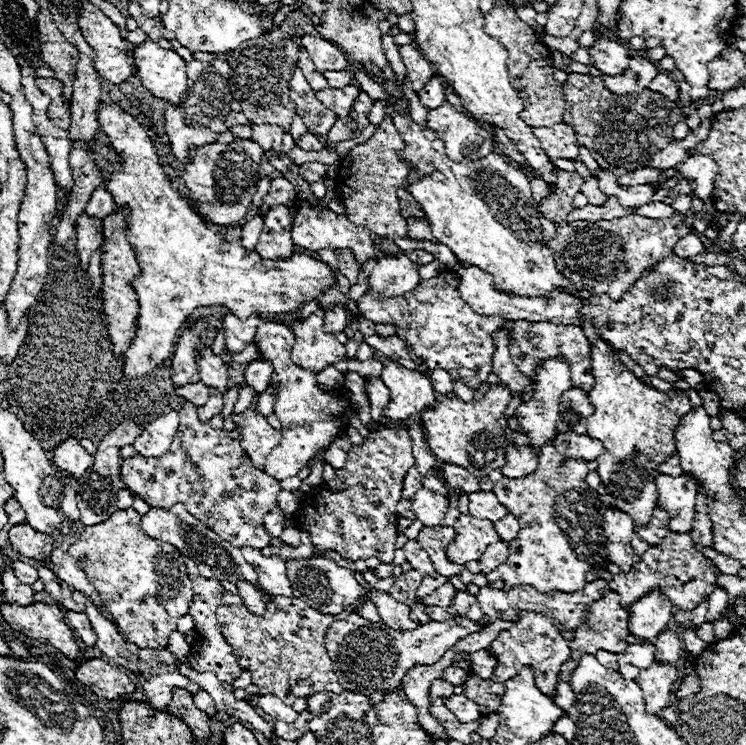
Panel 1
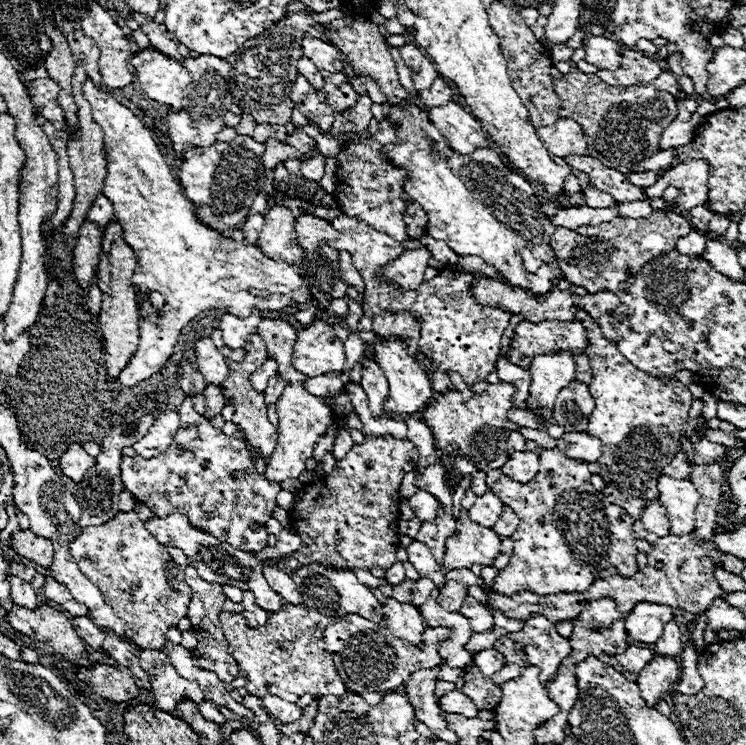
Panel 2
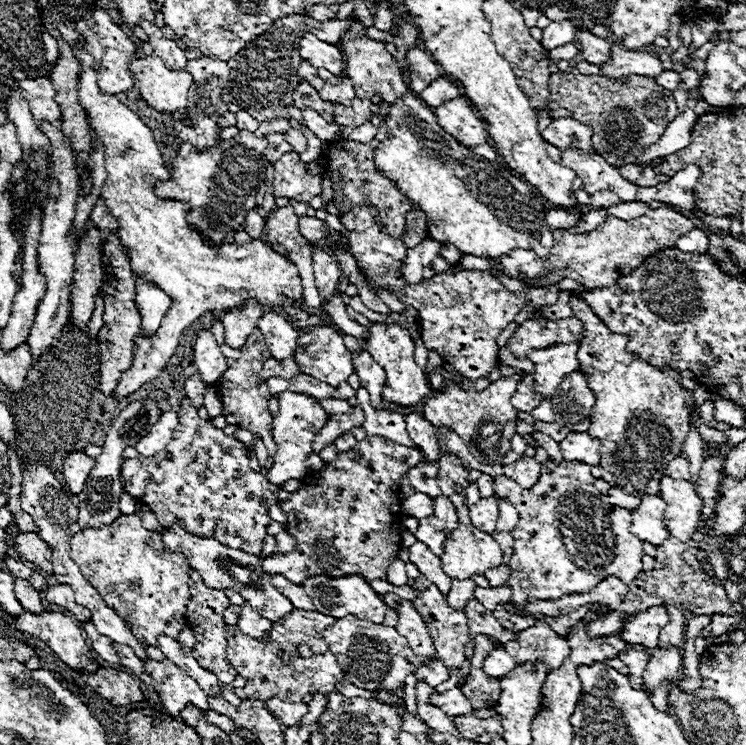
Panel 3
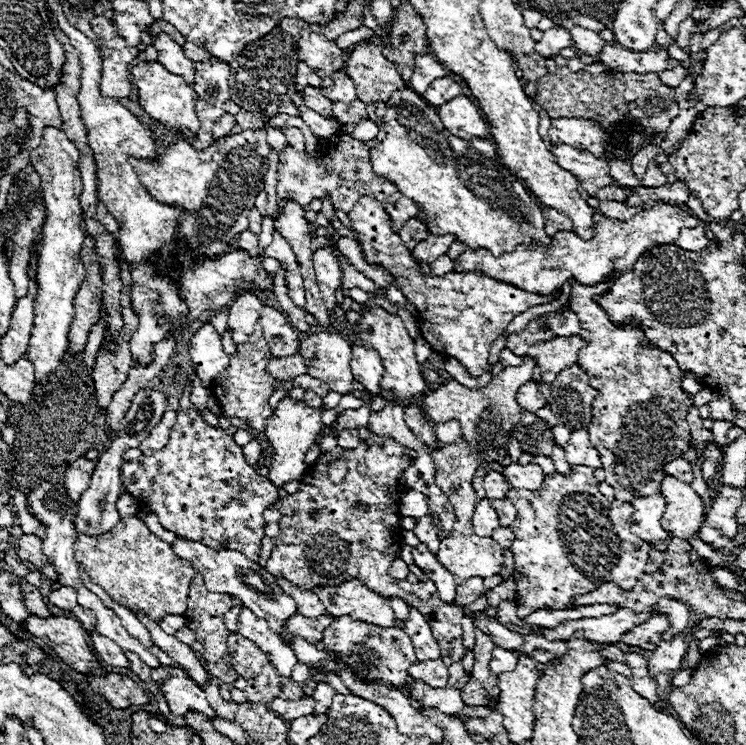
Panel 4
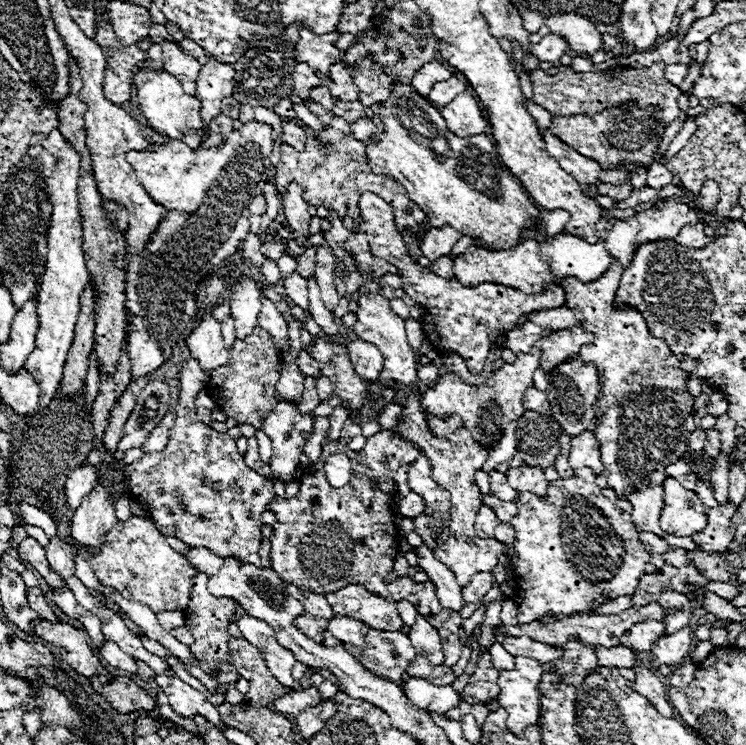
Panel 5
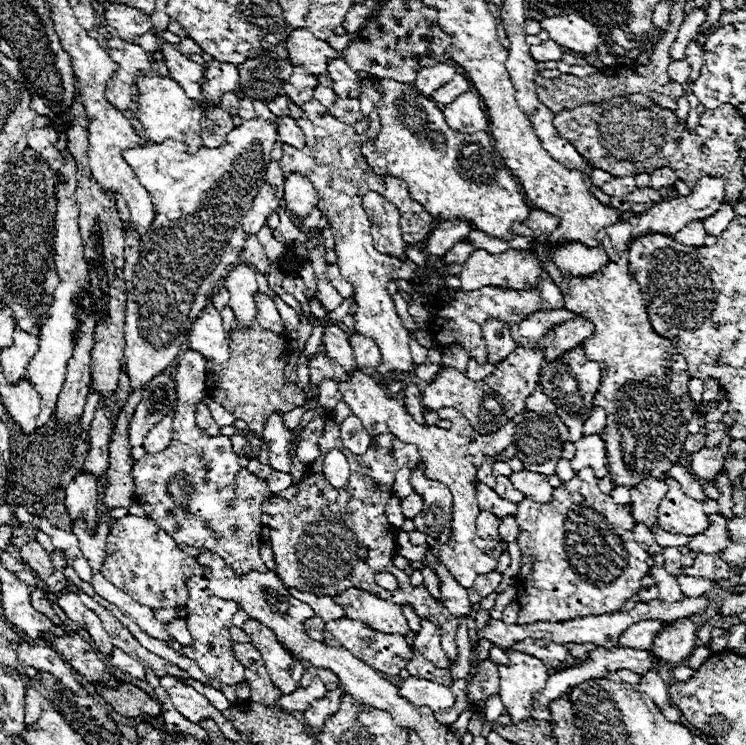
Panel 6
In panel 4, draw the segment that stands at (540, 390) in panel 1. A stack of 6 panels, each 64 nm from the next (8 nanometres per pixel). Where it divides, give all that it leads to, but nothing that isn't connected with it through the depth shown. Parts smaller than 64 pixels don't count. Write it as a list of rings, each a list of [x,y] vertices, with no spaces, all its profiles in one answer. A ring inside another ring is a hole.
[[[556,336],[552,340],[534,344],[528,350],[528,356],[536,358],[536,366],[542,372],[542,380],[546,384],[550,384],[552,380],[556,380],[556,372],[560,372],[560,368],[568,368],[568,364],[576,364],[578,360],[578,352],[580,348],[584,348],[588,342],[580,336]]]

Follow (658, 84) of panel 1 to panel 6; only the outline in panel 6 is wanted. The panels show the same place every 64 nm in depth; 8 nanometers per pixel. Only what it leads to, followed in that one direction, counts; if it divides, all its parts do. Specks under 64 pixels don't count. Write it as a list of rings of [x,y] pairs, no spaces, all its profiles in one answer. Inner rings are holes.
[[[674,60],[674,62],[670,62],[670,66],[668,66],[670,78],[676,80],[676,82],[680,82],[680,84],[686,84],[686,82],[688,82],[690,70],[692,70],[692,68],[690,68],[690,64],[688,64],[686,60]]]

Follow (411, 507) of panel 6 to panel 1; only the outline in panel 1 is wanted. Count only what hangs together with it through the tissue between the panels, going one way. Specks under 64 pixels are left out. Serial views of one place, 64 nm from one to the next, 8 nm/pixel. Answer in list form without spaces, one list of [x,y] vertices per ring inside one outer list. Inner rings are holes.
[[[426,488],[418,490],[410,498],[410,502],[412,502],[412,510],[416,514],[416,520],[420,520],[424,526],[440,524],[448,512],[448,500]]]

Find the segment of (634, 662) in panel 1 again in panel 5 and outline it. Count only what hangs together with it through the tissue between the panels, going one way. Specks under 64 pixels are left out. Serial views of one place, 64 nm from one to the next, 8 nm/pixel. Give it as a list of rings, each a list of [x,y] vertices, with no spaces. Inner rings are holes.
[[[640,662],[638,668],[634,670],[636,672],[636,680],[634,680],[634,686],[636,692],[640,692],[642,696],[648,696],[648,700],[652,700],[652,704],[656,706],[656,710],[662,714],[662,716],[668,716],[668,718],[674,718],[674,708],[670,706],[670,702],[666,700],[666,686],[664,682],[648,668],[648,662]]]

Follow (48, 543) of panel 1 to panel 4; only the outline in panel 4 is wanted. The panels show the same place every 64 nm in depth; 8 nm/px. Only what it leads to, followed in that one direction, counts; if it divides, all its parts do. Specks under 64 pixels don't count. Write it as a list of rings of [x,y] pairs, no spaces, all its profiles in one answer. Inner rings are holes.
[[[24,534],[24,536],[18,540],[18,556],[20,556],[22,560],[32,562],[32,564],[38,568],[38,572],[42,572],[48,580],[58,582],[56,570],[50,566],[48,558],[42,554],[42,540],[40,540],[40,538],[36,538],[36,536],[32,536],[32,534]]]

